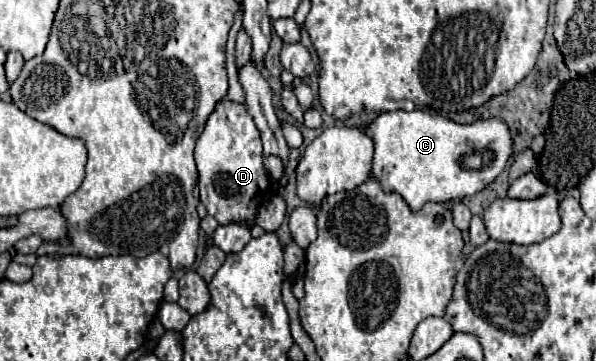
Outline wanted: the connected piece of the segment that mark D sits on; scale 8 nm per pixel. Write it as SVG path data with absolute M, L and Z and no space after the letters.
M228 98L216 104L216 110L196 142L194 158L200 174L200 202L206 206L208 214L220 224L254 220L260 206L270 198L270 178L264 168L260 132L244 104L234 104Z

